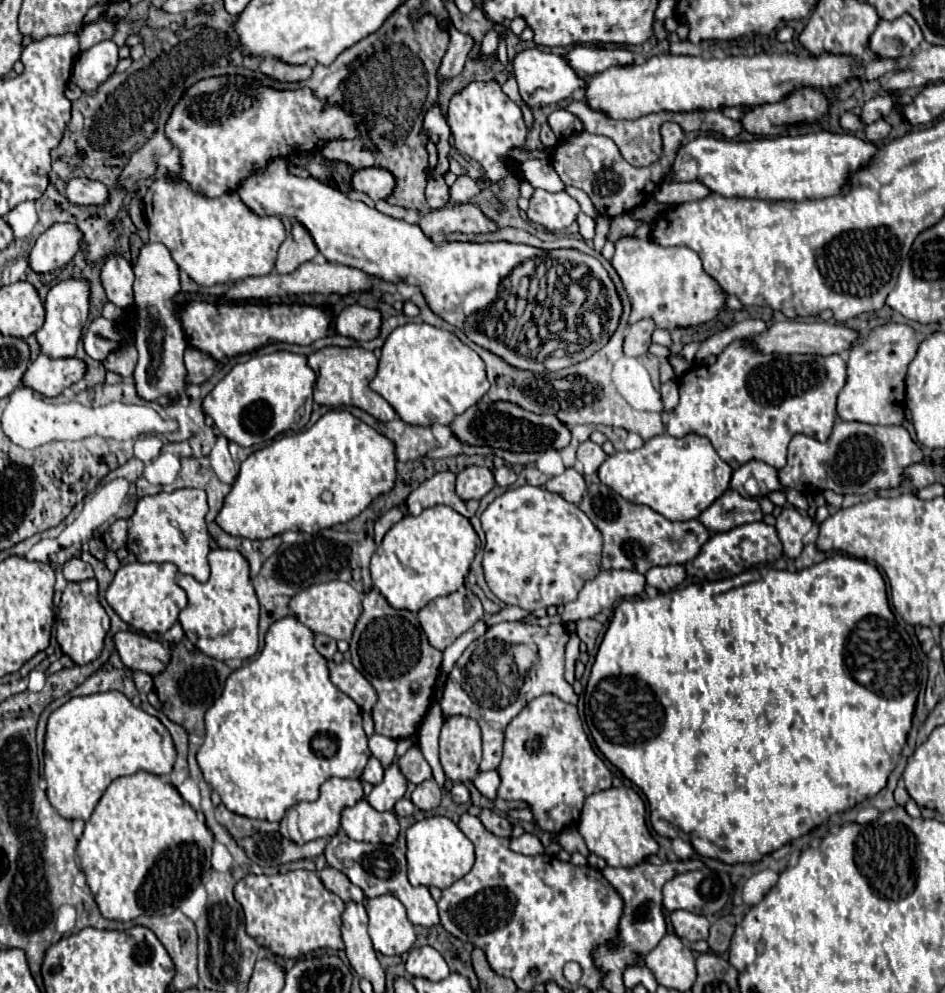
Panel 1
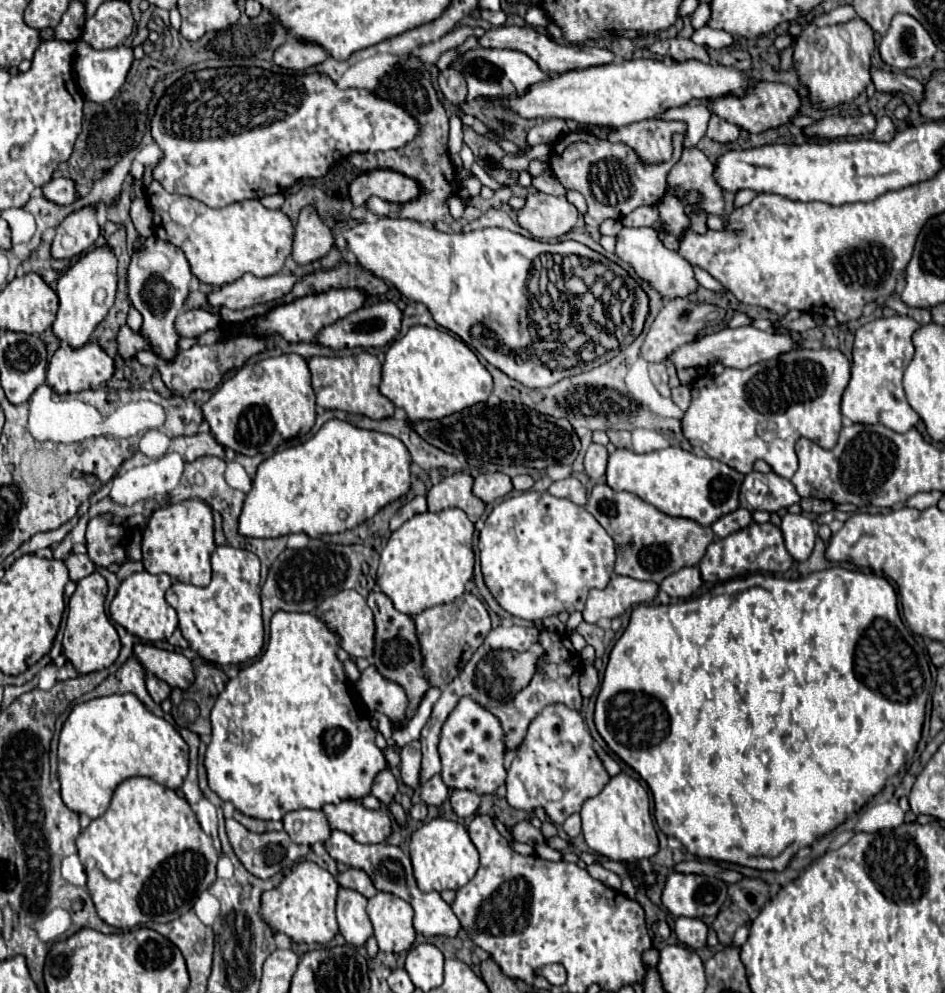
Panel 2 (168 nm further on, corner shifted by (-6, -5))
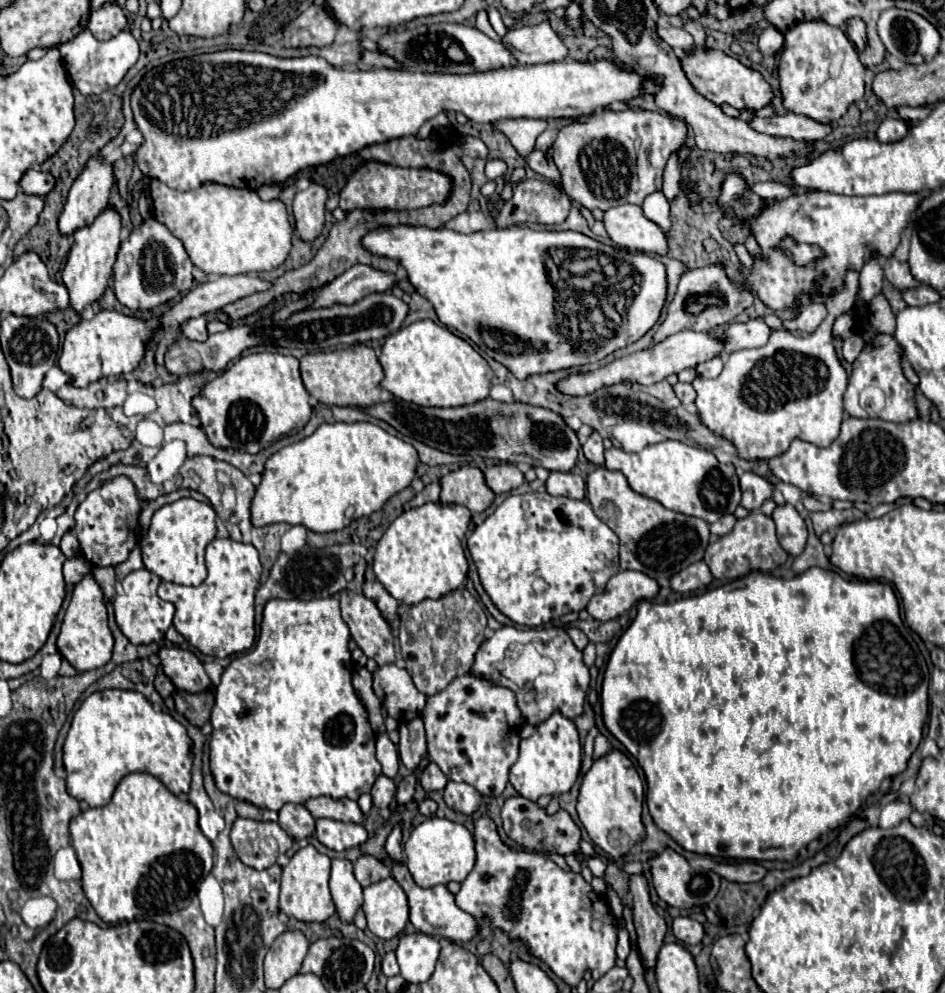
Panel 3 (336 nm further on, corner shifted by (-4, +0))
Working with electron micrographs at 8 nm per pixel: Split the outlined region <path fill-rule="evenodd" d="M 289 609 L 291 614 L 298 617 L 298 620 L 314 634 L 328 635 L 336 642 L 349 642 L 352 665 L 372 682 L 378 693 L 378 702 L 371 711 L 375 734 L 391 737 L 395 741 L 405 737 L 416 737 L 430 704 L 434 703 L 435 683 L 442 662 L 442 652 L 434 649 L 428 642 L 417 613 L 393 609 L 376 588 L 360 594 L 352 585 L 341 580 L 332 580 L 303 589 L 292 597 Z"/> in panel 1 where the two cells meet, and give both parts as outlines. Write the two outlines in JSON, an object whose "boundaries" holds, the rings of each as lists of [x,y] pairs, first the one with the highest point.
{"boundaries":[[[[332,580],[303,589],[298,595],[292,597],[289,609],[291,614],[298,617],[298,620],[309,627],[314,634],[328,635],[336,642],[351,641],[356,622],[363,611],[360,592],[341,580]]],[[[378,589],[361,594],[362,614],[356,622],[353,637],[349,641],[351,662],[356,669],[372,682],[378,693],[378,702],[371,711],[375,734],[391,737],[395,741],[405,737],[416,737],[419,725],[424,721],[430,704],[434,703],[435,683],[442,662],[442,652],[428,642],[417,613],[393,609]]]]}

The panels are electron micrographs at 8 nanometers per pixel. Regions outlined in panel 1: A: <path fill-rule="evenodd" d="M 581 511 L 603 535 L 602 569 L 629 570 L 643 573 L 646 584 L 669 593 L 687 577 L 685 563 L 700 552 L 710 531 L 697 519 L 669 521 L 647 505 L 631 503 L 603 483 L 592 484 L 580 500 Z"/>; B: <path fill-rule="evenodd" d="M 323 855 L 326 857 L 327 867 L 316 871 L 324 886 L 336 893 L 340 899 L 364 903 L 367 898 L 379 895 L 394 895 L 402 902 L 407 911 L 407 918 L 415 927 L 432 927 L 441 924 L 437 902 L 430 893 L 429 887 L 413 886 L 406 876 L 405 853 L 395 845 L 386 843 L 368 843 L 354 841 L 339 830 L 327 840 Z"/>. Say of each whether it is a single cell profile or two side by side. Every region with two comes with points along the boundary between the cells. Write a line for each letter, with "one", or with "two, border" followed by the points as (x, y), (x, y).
A: two, border (683, 566), (679, 563), (652, 566), (645, 574)
B: two, border (328, 866), (340, 870), (362, 891), (366, 898)

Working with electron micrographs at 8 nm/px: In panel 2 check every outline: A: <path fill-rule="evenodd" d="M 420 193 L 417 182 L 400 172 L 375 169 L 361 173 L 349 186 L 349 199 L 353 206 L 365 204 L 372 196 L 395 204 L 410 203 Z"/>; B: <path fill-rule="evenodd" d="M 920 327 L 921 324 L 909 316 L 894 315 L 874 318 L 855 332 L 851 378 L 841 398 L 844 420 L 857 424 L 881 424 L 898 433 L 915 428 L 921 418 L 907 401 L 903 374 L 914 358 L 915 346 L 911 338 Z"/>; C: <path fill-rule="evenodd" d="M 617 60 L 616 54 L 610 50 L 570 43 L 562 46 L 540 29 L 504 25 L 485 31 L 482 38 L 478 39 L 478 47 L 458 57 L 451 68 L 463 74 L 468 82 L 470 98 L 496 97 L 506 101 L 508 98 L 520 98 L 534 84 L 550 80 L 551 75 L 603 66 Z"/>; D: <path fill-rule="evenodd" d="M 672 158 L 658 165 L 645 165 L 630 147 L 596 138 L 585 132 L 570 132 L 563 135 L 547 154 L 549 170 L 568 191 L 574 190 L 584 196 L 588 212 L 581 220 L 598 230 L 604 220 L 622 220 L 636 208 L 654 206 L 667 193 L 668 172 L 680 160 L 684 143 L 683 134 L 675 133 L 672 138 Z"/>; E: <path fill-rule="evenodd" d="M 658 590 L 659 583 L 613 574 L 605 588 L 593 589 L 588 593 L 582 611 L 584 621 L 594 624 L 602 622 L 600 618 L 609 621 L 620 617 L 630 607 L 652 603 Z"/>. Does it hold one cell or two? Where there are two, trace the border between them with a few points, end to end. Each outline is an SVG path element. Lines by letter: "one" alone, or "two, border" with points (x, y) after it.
A: one
B: one
C: two, border (478, 47), (518, 49), (527, 53), (550, 75)
D: one
E: one

